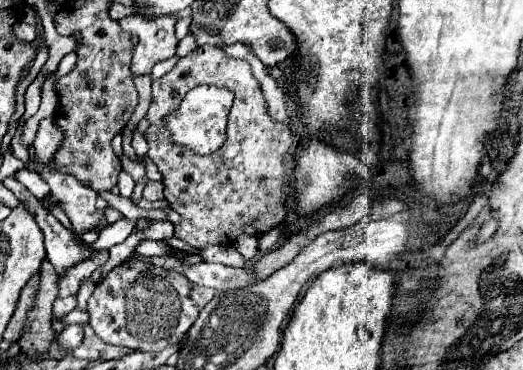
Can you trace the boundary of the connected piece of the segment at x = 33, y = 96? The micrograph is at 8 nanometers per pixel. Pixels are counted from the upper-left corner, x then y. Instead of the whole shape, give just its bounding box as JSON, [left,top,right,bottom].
[21,77,43,123]

